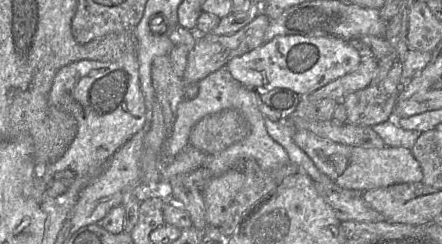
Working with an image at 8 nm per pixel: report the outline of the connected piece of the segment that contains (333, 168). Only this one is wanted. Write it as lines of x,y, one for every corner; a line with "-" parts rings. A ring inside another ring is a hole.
295,130
293,140
313,161
320,172
344,189
363,192
393,184
421,182
420,164
411,149
397,146
364,148
323,139
307,130

